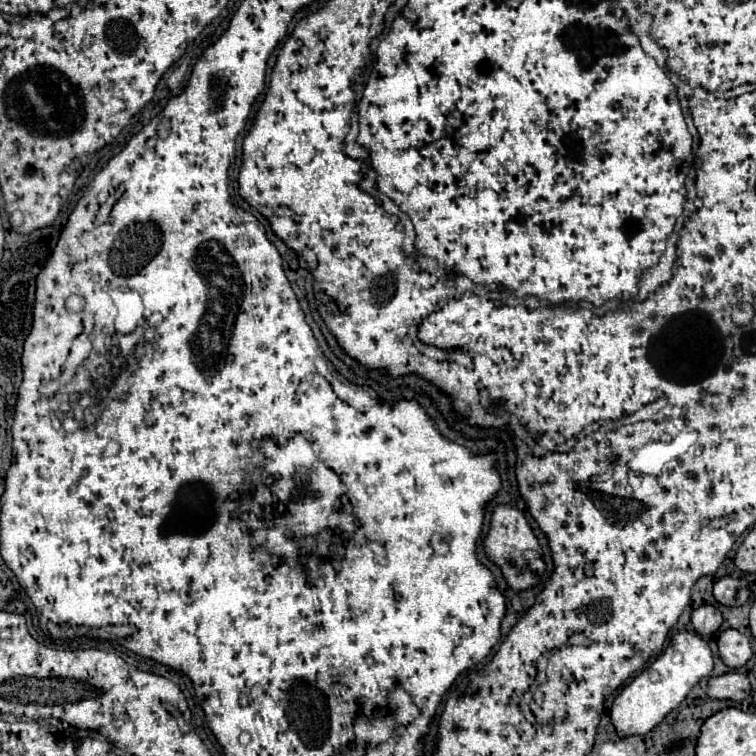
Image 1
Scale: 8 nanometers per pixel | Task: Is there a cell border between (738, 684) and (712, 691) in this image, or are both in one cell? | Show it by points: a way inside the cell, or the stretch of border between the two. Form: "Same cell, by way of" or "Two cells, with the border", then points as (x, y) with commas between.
Same cell, by way of (727, 692)

